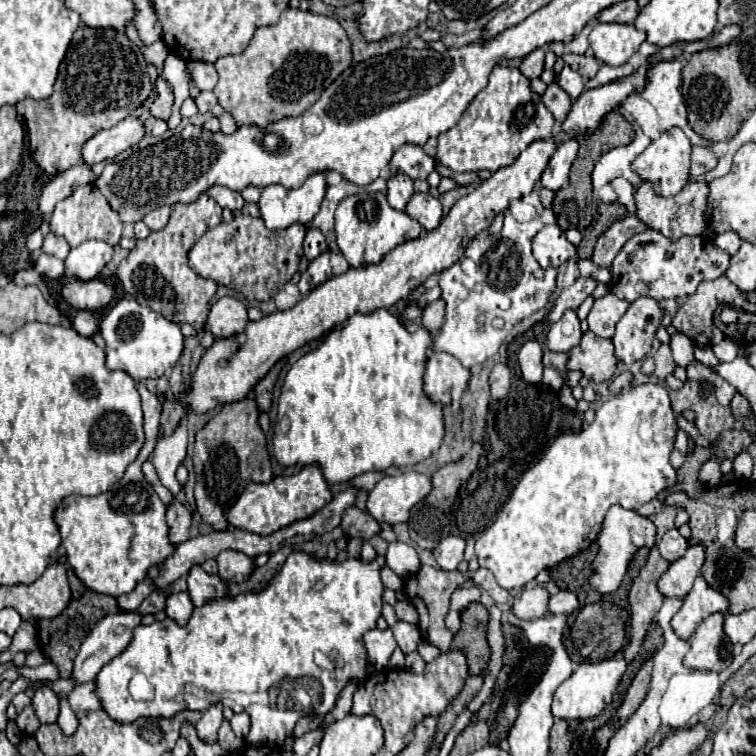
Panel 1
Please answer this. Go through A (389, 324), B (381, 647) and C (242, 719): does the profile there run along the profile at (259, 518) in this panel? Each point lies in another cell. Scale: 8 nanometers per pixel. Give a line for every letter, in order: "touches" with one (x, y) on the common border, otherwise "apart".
A: touches (321, 471)
B: apart
C: apart

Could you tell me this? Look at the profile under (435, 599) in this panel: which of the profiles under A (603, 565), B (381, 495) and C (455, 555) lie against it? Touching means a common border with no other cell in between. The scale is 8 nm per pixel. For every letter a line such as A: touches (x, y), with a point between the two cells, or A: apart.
A: apart
B: apart
C: touches (448, 570)

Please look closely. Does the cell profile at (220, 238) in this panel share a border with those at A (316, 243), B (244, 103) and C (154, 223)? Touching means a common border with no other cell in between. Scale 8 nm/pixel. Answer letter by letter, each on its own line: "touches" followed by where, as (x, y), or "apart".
A: touches (303, 239)
B: apart
C: apart

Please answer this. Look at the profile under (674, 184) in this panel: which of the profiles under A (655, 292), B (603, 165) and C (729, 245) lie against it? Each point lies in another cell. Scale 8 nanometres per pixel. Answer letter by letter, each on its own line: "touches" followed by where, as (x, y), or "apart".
A: apart
B: touches (634, 159)
C: apart

